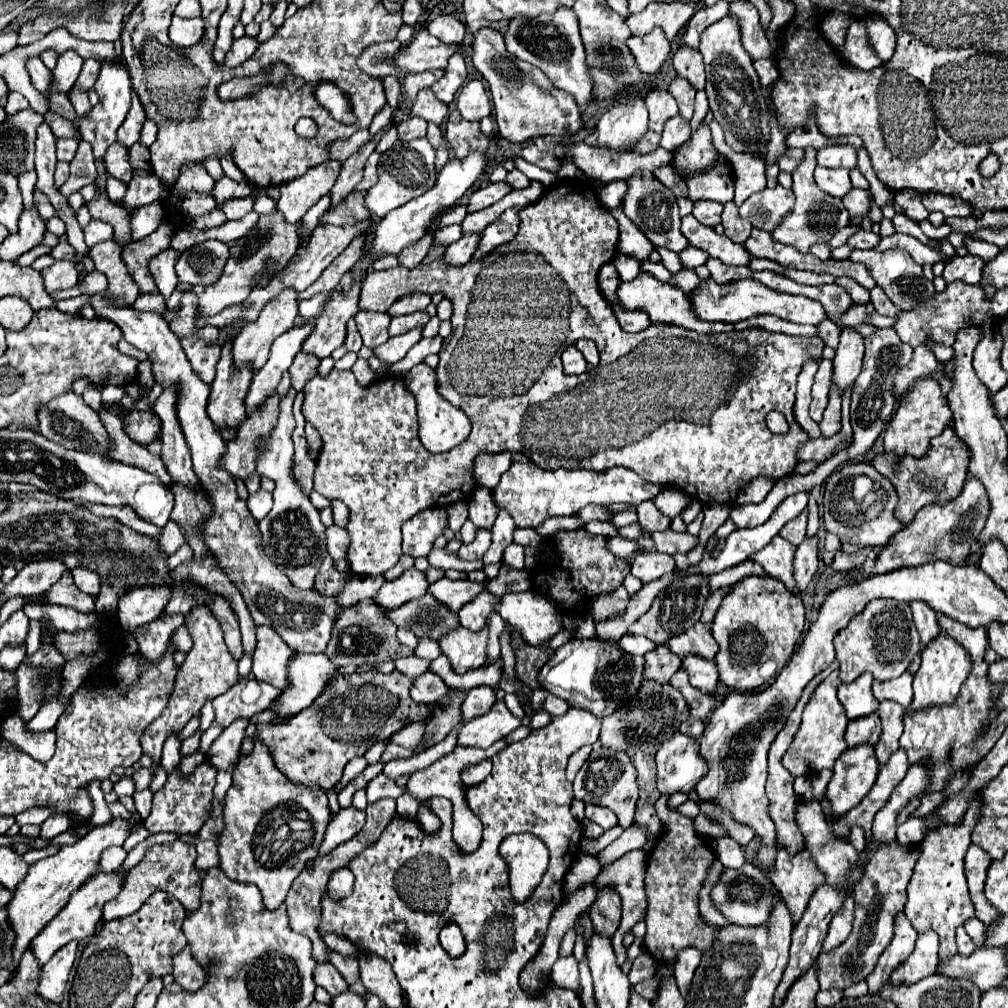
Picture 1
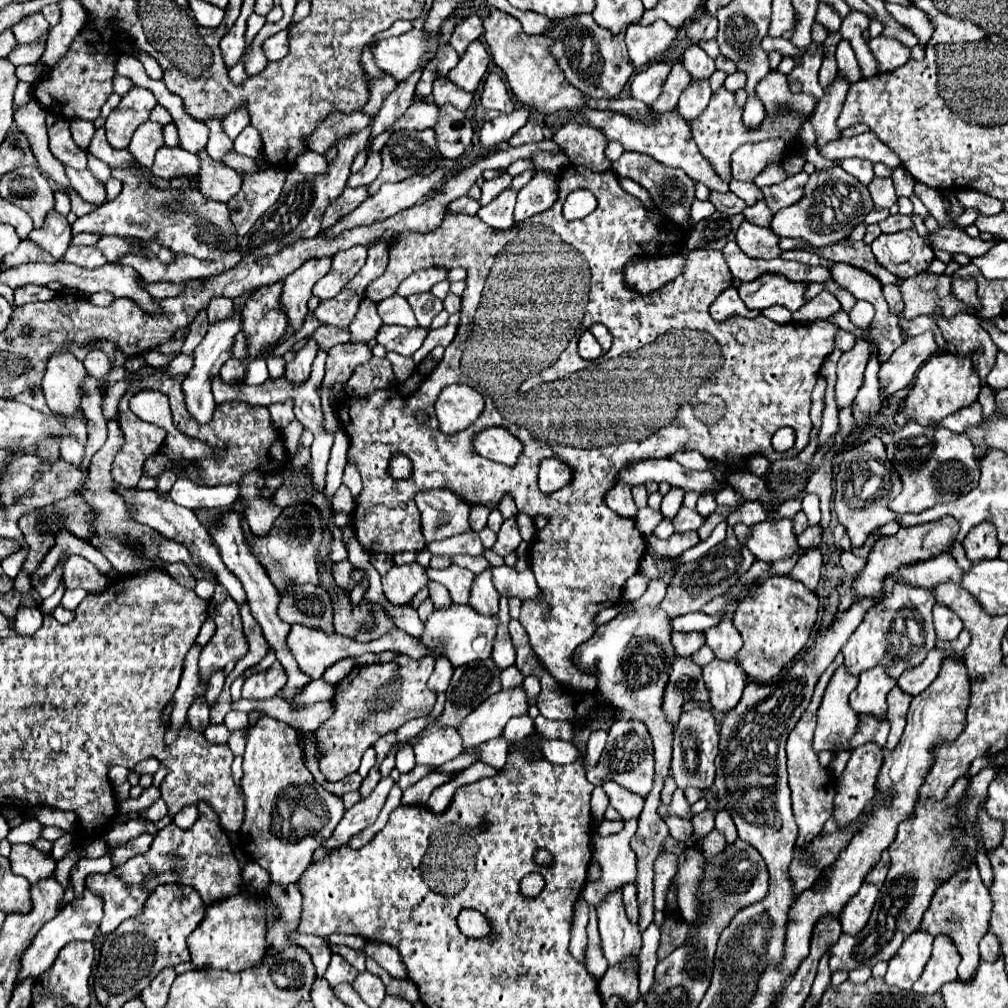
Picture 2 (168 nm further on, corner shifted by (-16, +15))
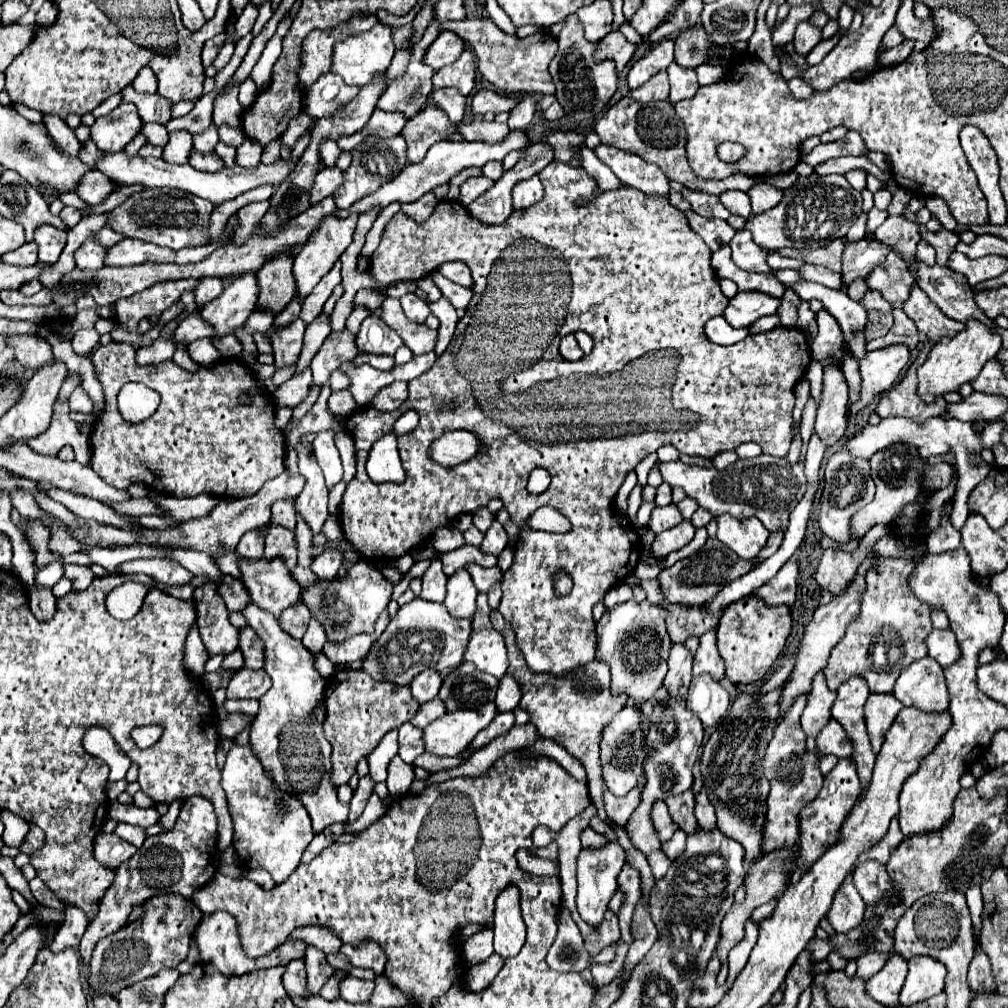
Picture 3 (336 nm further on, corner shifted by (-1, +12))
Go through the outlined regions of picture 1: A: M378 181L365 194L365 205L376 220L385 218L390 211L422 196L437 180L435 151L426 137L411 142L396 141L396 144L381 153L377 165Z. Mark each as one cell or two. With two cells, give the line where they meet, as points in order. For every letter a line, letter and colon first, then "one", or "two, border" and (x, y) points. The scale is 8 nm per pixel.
A: one

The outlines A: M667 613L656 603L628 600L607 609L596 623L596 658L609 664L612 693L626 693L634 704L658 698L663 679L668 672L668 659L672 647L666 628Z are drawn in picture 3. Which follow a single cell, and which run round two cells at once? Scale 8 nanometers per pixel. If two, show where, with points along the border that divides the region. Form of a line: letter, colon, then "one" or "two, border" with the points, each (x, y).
A: one

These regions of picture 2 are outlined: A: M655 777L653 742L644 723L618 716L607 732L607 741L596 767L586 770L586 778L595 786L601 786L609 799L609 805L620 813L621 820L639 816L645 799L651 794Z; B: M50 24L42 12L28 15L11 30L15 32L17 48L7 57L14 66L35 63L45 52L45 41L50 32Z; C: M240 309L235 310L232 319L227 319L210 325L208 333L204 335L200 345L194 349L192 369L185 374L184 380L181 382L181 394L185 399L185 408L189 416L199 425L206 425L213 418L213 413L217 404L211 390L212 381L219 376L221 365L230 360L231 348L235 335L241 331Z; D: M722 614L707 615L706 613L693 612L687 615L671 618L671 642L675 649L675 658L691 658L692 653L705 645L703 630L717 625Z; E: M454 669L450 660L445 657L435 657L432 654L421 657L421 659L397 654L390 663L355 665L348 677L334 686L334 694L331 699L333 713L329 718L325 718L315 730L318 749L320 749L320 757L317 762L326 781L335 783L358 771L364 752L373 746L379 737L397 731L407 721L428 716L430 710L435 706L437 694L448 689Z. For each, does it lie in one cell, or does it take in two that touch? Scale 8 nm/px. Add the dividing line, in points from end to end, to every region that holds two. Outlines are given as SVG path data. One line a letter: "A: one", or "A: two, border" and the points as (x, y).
A: two, border (601, 786), (607, 780), (611, 780), (639, 794), (644, 799)
B: two, border (44, 41), (31, 44), (17, 44)
C: one
D: two, border (701, 631), (691, 629), (688, 631), (671, 632)
E: two, border (436, 657), (426, 685), (437, 693)

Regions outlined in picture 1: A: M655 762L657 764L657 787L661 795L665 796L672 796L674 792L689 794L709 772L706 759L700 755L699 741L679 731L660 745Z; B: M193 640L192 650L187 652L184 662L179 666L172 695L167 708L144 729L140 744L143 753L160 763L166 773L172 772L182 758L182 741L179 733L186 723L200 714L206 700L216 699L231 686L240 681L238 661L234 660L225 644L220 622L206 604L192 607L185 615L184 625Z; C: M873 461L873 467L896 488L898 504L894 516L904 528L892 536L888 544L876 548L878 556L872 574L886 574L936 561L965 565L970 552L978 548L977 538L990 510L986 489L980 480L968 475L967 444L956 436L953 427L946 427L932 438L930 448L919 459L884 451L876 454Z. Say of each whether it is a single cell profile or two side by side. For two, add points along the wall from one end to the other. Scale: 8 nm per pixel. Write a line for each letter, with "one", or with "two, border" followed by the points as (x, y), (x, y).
A: one
B: two, border (178, 733), (173, 732), (164, 741), (159, 762)
C: two, border (968, 476), (964, 480), (959, 494), (948, 503), (929, 503), (922, 507), (904, 526)

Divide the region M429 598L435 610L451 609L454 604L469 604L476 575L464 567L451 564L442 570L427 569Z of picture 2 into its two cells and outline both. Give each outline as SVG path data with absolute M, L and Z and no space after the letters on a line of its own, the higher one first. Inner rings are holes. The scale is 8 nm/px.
M451 564L442 570L427 569L430 581L441 583L448 589L455 604L469 604L472 585L476 575L464 567Z
M430 581L427 584L427 589L429 590L429 598L432 601L435 610L448 610L455 604L448 589L445 589L444 585L441 583Z

